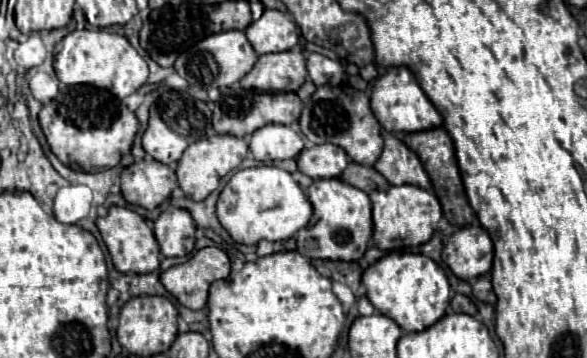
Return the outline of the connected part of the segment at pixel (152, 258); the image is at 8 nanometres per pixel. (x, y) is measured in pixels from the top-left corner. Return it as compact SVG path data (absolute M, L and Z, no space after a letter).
M111 206L107 216L97 218L95 224L97 224L101 238L111 254L111 260L119 272L123 272L123 274L127 274L127 272L149 274L159 268L159 258L161 258L159 244L151 232L151 228L145 224L145 220L137 212L133 212L129 208L121 208L121 206Z

